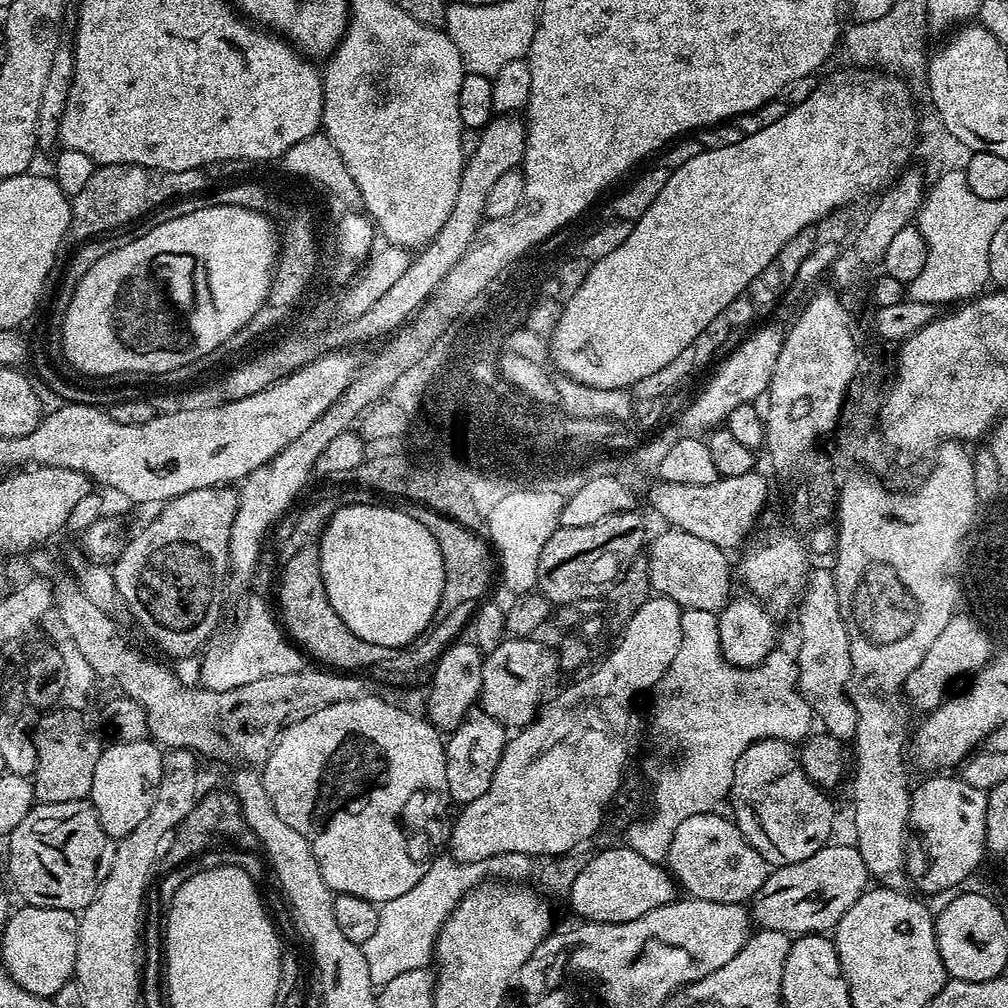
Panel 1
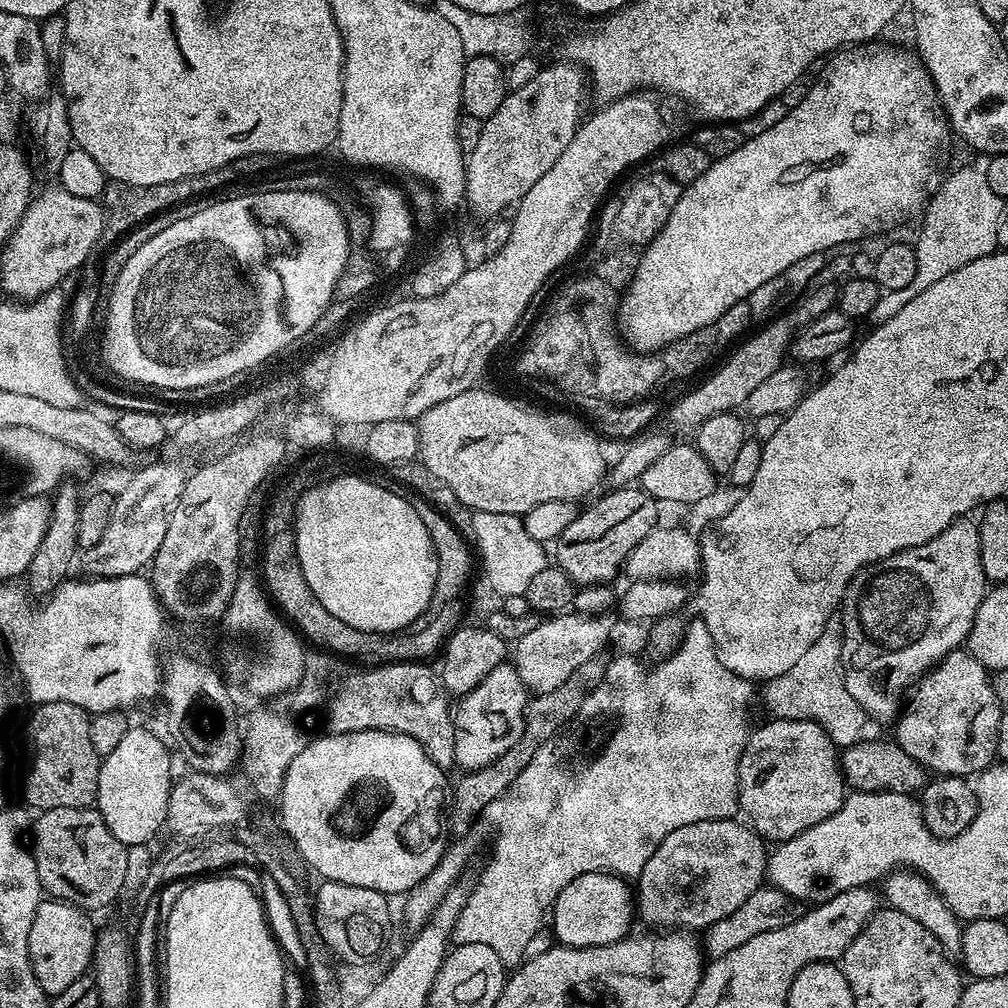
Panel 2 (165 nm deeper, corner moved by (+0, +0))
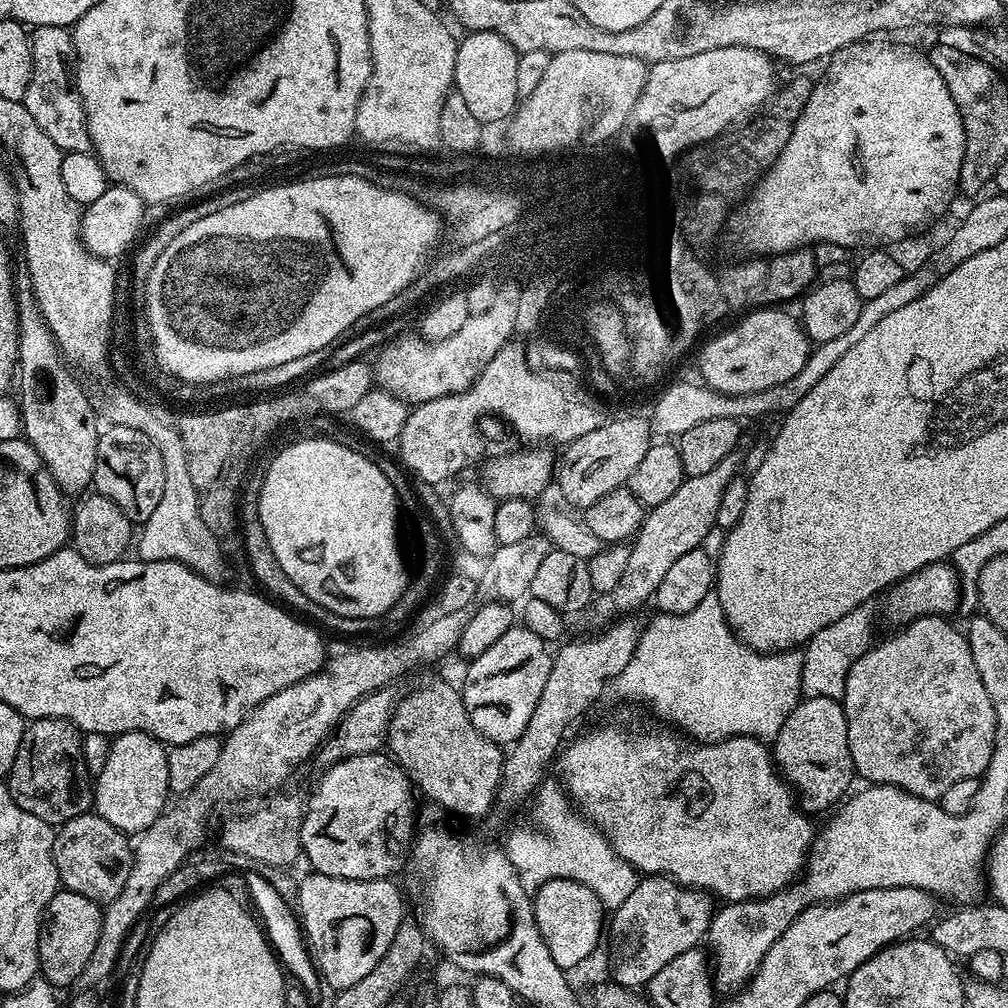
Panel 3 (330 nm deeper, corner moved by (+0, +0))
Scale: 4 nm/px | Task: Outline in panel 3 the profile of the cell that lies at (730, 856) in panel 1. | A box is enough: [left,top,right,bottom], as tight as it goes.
[610,875,714,990]

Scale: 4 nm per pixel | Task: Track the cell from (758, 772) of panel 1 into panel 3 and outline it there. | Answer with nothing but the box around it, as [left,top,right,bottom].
[774,697,856,814]

